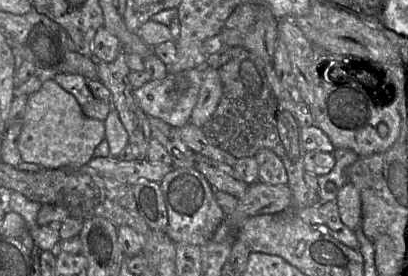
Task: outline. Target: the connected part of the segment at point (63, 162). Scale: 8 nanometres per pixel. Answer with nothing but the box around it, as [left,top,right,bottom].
[17,79,104,169]

